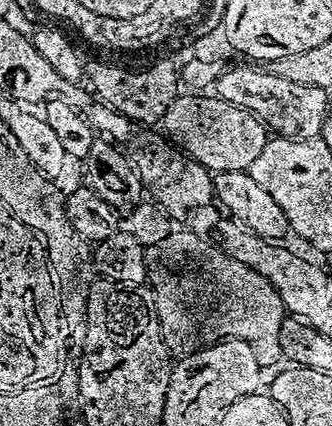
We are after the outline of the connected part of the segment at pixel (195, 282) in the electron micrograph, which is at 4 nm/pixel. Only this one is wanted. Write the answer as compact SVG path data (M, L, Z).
M175 228L161 244L150 247L149 286L155 289L153 305L163 339L172 351L190 351L200 341L199 317L203 314L204 343L218 342L220 338L240 338L253 348L260 366L278 367L284 361L281 324L285 311L281 296L277 296L265 276L212 246L206 246L187 230Z

